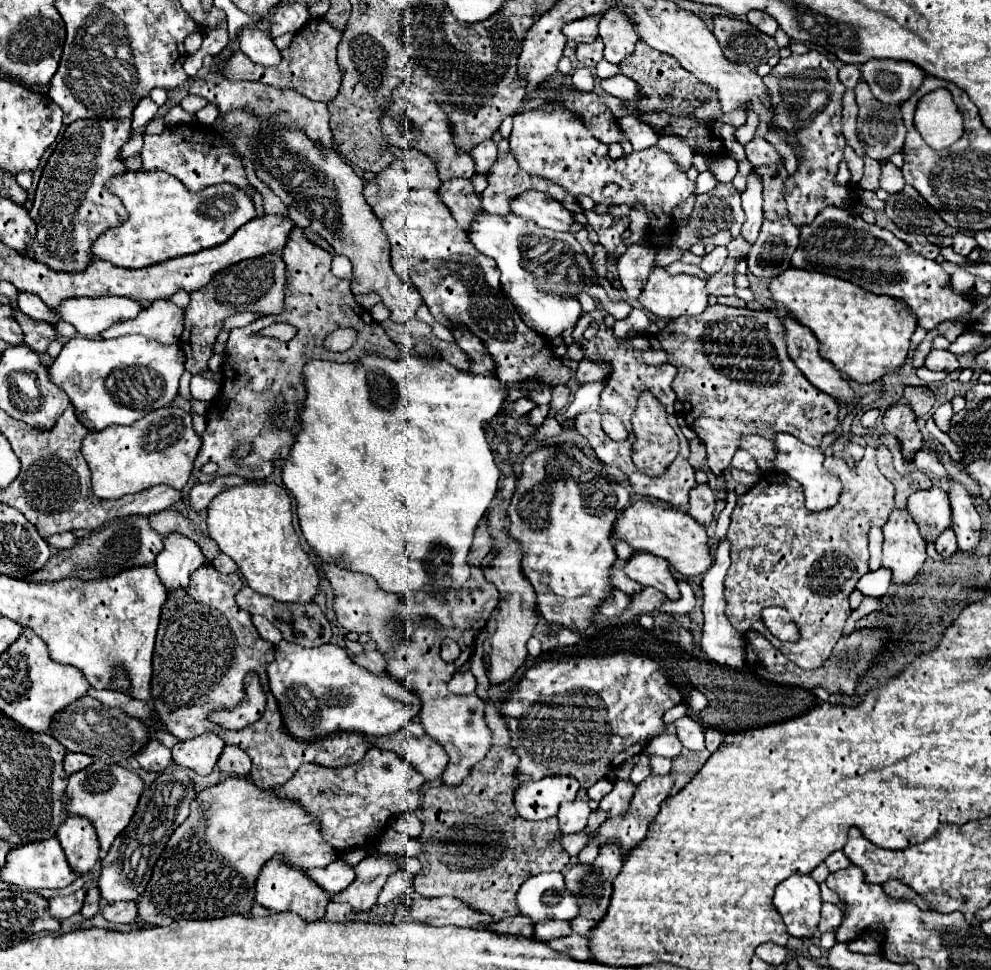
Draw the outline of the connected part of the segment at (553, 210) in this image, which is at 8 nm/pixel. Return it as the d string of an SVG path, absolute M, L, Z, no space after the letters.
M526 190L516 198L512 198L510 212L524 220L532 220L542 228L558 232L566 232L574 222L570 212L558 200L554 200L546 192L536 192L536 190Z

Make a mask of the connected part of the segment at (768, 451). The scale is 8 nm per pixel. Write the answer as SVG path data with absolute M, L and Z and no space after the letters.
M748 434L748 436L740 436L740 448L756 458L762 472L772 470L772 440L766 440L756 434Z

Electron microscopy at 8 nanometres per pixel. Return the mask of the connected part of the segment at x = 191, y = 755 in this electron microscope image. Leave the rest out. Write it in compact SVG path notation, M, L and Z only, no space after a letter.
M204 732L186 742L178 742L172 748L172 756L174 762L184 768L192 768L200 774L210 774L224 746L224 740L218 738L216 732Z

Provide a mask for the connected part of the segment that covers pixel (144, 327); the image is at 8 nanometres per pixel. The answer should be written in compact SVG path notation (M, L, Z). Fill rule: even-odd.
M156 300L140 314L140 318L122 322L122 326L112 326L104 330L102 338L116 338L124 334L142 334L160 344L176 344L184 328L184 310L180 310L170 300Z

